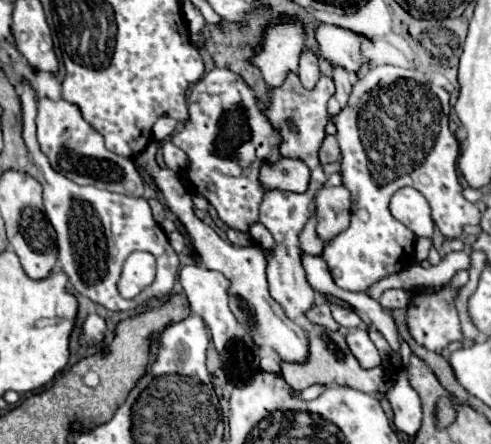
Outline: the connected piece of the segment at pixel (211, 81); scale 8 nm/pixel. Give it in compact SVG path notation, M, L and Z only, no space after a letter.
M214 68L204 74L190 88L186 102L190 110L186 138L172 138L190 158L184 178L192 192L202 194L216 208L222 222L236 230L248 230L258 220L258 206L266 192L258 182L258 170L264 162L280 158L278 134L256 106L252 88L230 70Z

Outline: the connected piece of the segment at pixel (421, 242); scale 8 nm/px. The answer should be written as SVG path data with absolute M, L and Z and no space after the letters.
M417 238L415 242L415 260L421 263L428 258L429 251L433 246L433 241L430 238Z

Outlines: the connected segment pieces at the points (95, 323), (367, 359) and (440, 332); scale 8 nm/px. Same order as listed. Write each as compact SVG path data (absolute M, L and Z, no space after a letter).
M92 314L86 318L84 322L84 334L80 338L82 344L96 344L96 342L102 342L104 338L104 332L106 332L106 324L100 316Z
M358 326L356 330L350 330L346 336L346 342L348 342L352 354L356 356L356 360L360 362L360 366L364 366L364 368L382 366L382 356L378 354L376 346L372 344L372 340L368 338L368 332L364 328L366 326Z
M450 288L440 290L422 290L412 294L412 302L408 306L408 326L418 344L432 352L442 352L450 342L462 340L460 332L460 320L454 308L454 296L456 292Z

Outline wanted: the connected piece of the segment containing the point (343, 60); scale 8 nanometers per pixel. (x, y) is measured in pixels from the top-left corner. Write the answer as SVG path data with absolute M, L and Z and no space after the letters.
M320 24L316 40L320 44L320 56L324 56L332 66L344 66L346 70L356 72L364 64L358 34L340 26Z

